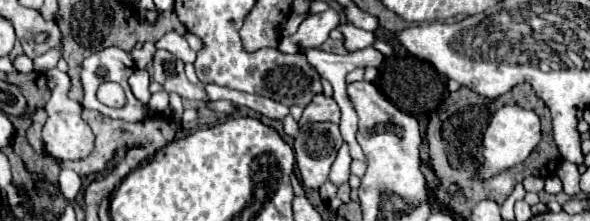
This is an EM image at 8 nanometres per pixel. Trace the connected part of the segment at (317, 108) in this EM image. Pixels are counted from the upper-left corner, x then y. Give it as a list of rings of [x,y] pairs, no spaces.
[[[320,92],[320,94],[314,94],[312,102],[304,108],[304,114],[298,120],[298,124],[304,126],[306,122],[328,122],[328,120],[338,124],[340,122],[340,108],[334,98],[328,98]]]

